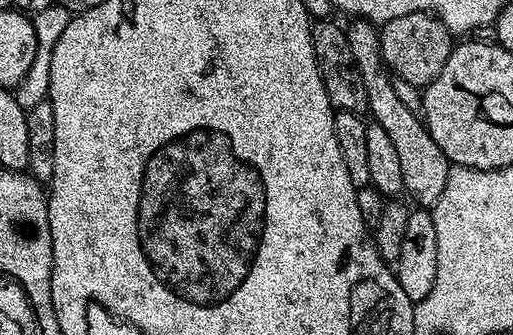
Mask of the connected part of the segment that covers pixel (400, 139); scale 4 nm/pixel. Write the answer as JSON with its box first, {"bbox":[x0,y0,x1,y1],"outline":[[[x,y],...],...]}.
{"bbox":[346,19,450,207],"outline":[[[356,19],[347,26],[346,32],[350,39],[350,47],[354,51],[354,63],[358,63],[358,71],[366,83],[366,99],[368,100],[368,113],[371,120],[394,142],[398,160],[402,166],[402,183],[404,193],[416,200],[420,207],[431,207],[442,199],[442,190],[446,188],[446,179],[450,162],[446,155],[442,155],[442,147],[434,143],[424,126],[423,120],[414,111],[410,111],[394,95],[392,90],[392,77],[380,54],[380,31],[373,22]]]}

